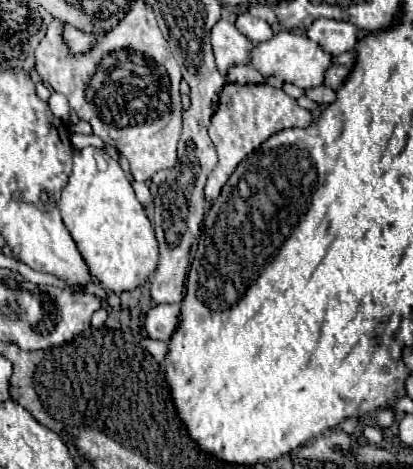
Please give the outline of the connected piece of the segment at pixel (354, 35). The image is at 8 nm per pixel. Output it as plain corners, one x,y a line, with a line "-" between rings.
317,19
309,31
307,37
319,43
325,51
337,55
345,51
353,51
359,41
359,29
353,23
335,21
335,19

